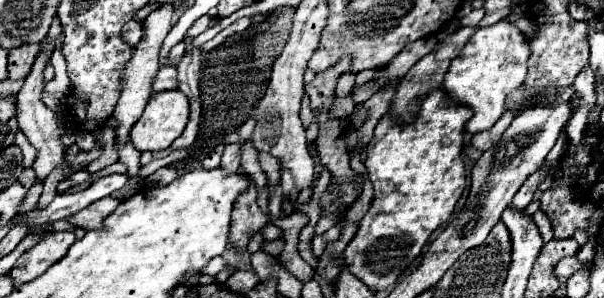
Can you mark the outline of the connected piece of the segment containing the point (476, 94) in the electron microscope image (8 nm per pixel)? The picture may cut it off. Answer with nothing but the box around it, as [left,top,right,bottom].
[443,18,531,134]

